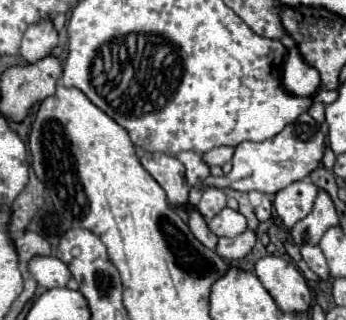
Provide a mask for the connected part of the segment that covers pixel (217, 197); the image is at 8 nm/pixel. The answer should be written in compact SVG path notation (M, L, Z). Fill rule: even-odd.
M207 188L201 196L201 202L197 204L197 210L205 216L205 220L213 218L213 214L221 212L225 208L225 192L221 188Z

